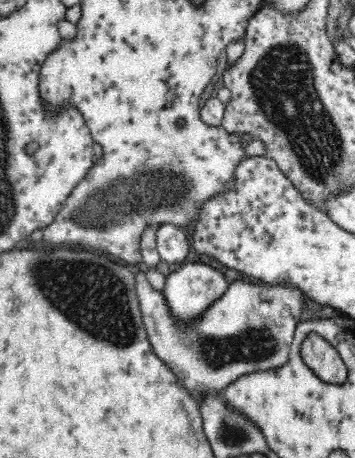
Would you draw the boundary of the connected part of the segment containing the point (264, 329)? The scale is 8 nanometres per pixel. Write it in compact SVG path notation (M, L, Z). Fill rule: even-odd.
M136 268L136 292L144 328L158 358L164 358L172 372L200 404L200 394L205 391L222 392L228 384L244 374L275 369L286 364L296 327L304 310L304 294L292 290L292 286L266 285L234 280L220 302L192 326L192 330L180 330L172 318L168 318L168 306L164 306L164 293L155 290L144 275L144 269Z

